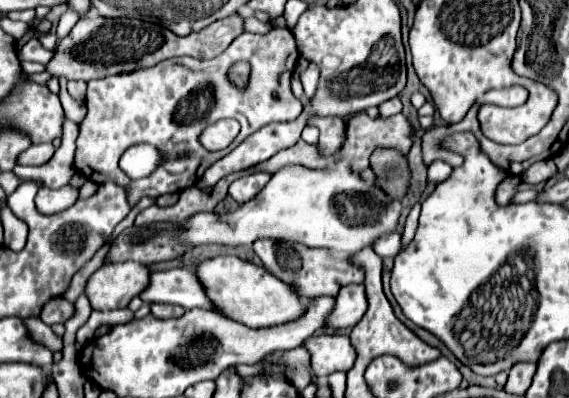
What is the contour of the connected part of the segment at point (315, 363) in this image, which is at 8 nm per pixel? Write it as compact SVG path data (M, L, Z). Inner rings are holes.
M340 333L312 335L304 341L304 347L310 353L310 367L320 381L324 381L332 371L350 369L356 359L356 351L352 349L348 335Z

